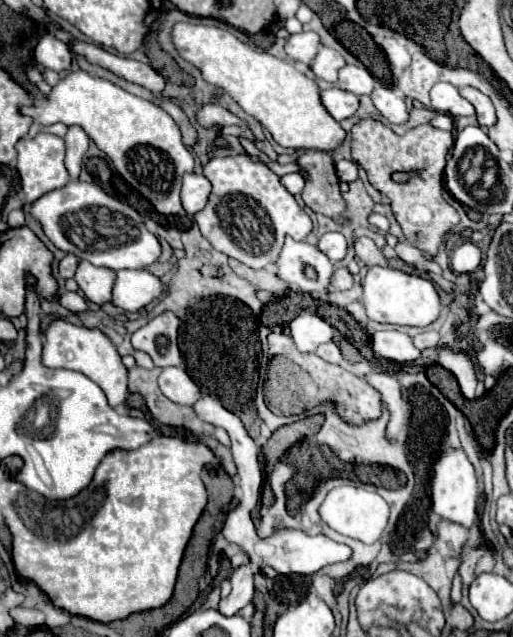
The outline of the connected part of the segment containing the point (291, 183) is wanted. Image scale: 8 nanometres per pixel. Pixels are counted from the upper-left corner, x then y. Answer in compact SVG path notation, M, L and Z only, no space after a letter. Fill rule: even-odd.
M285 174L281 176L281 184L291 192L291 194L299 194L305 186L305 180L299 174Z

